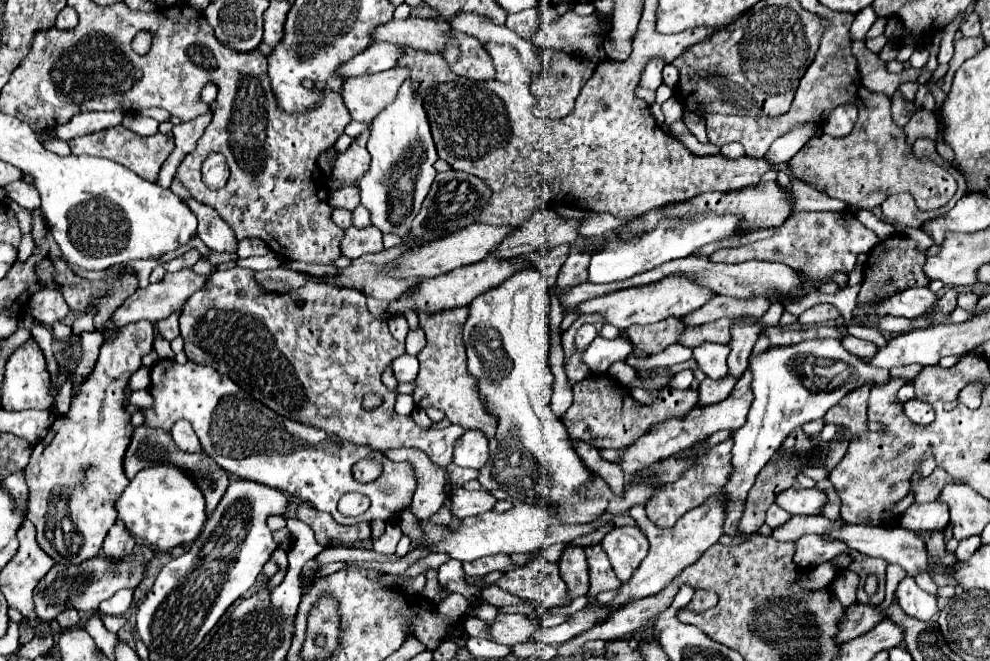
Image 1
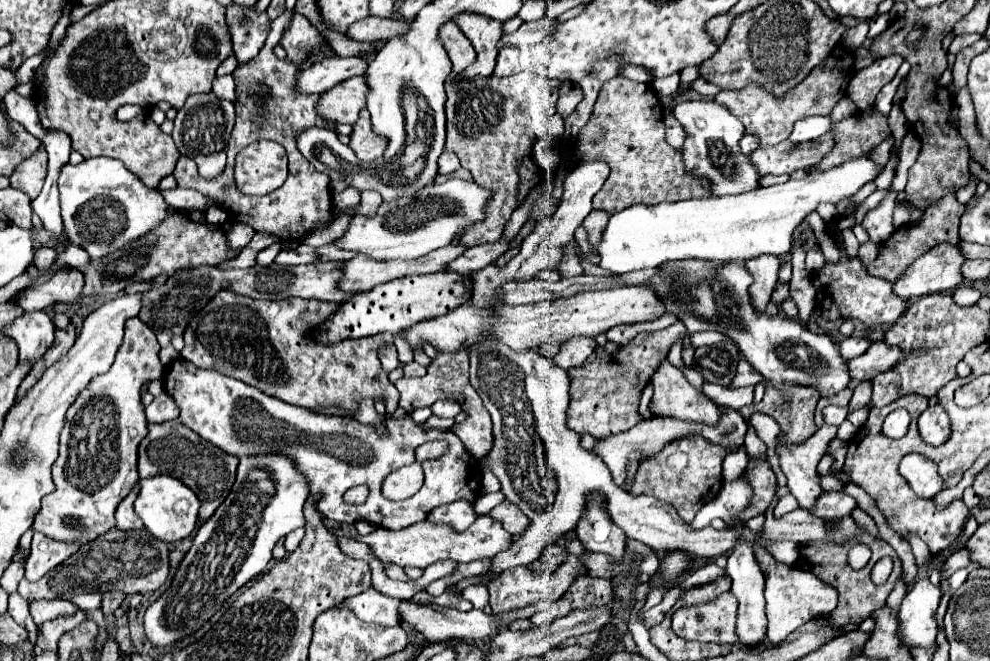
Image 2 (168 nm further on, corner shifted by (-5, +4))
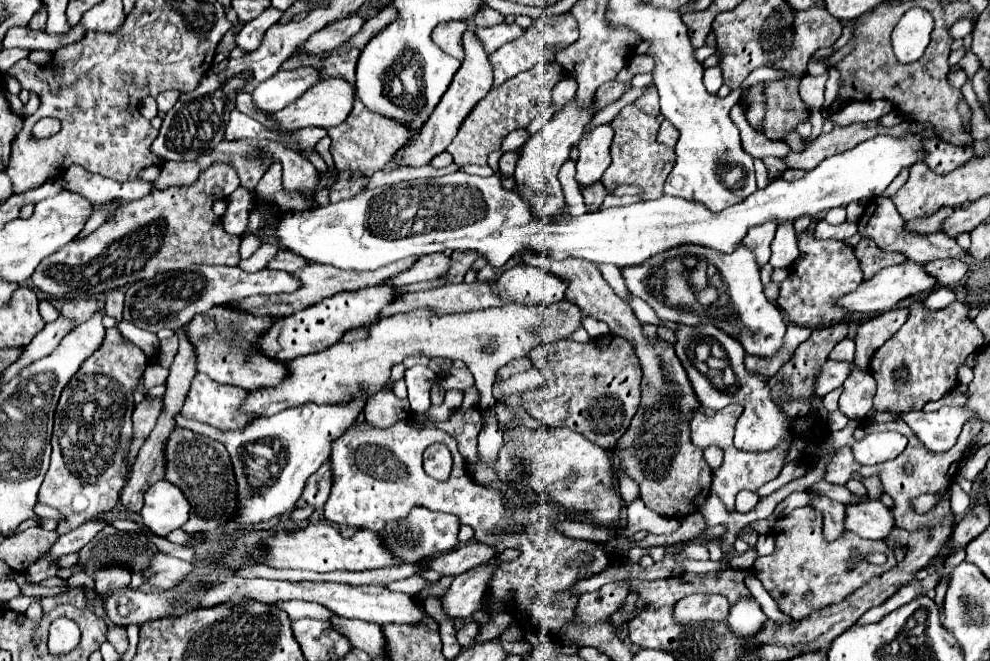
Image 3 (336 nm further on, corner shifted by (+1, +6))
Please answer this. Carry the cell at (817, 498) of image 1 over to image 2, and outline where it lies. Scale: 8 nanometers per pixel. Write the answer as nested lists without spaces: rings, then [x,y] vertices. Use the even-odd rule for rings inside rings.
[[[823,492],[815,500],[815,506],[809,512],[815,514],[817,518],[833,520],[833,518],[849,516],[855,506],[857,506],[857,502],[851,496],[847,496],[845,492]]]

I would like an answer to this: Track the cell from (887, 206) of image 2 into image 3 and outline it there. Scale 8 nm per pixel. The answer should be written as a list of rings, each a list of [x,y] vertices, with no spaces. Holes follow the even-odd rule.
[[[877,196],[877,198],[873,198],[867,204],[867,208],[865,208],[865,212],[863,212],[861,220],[859,220],[859,234],[871,238],[881,250],[899,252],[899,254],[903,254],[909,260],[919,262],[919,264],[925,264],[925,262],[931,262],[931,260],[939,260],[939,258],[961,258],[965,254],[959,248],[959,244],[955,240],[949,240],[949,236],[945,236],[943,232],[917,234],[917,232],[905,230],[905,222],[899,216],[897,208],[893,206],[893,202],[889,198],[883,198],[883,196]]]

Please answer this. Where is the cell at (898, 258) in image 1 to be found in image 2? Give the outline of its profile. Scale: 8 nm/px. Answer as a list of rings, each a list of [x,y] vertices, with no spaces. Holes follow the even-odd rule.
[[[947,194],[943,196],[935,206],[929,206],[925,210],[925,216],[921,222],[915,222],[915,224],[905,224],[901,228],[897,228],[893,232],[891,238],[887,238],[881,248],[879,248],[879,256],[877,260],[867,266],[867,272],[871,276],[877,276],[877,278],[885,278],[889,282],[897,282],[899,276],[903,274],[905,266],[911,264],[915,258],[923,256],[925,252],[929,252],[933,246],[937,246],[939,242],[945,242],[945,238],[959,238],[959,218],[963,214],[965,206],[957,202],[955,194]]]

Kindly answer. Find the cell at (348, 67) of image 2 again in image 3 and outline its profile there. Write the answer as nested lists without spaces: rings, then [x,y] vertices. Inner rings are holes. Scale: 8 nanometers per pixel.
[[[297,68],[293,72],[277,72],[253,90],[253,106],[261,112],[275,114],[297,100],[305,90],[319,82],[315,68]]]

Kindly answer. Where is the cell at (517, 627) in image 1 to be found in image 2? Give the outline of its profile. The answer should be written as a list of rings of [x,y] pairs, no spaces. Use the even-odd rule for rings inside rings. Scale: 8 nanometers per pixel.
[[[403,600],[401,608],[401,622],[409,624],[413,630],[423,632],[429,642],[439,642],[439,640],[449,640],[449,638],[461,638],[461,640],[491,640],[495,634],[499,634],[503,628],[507,628],[495,614],[487,614],[483,610],[471,610],[471,612],[461,612],[455,608],[441,608],[433,604],[415,604],[411,600]]]

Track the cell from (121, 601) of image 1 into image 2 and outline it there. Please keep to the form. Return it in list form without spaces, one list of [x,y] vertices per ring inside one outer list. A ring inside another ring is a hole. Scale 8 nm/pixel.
[[[79,594],[79,596],[73,596],[71,602],[75,602],[81,610],[95,610],[95,608],[101,608],[101,594]]]

